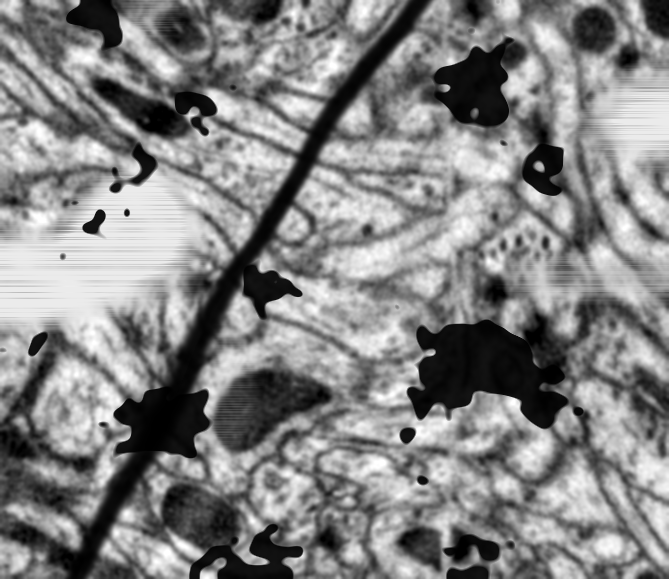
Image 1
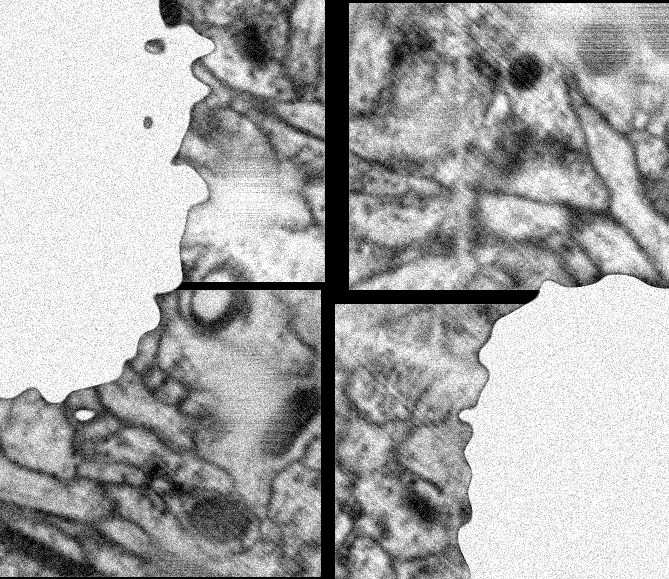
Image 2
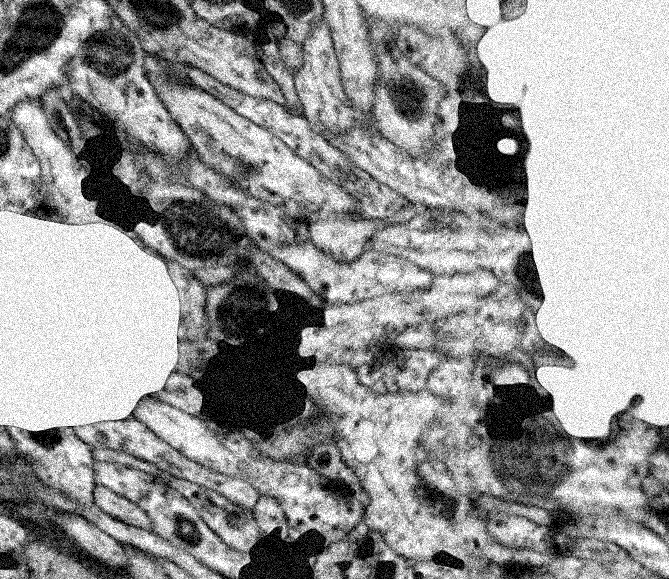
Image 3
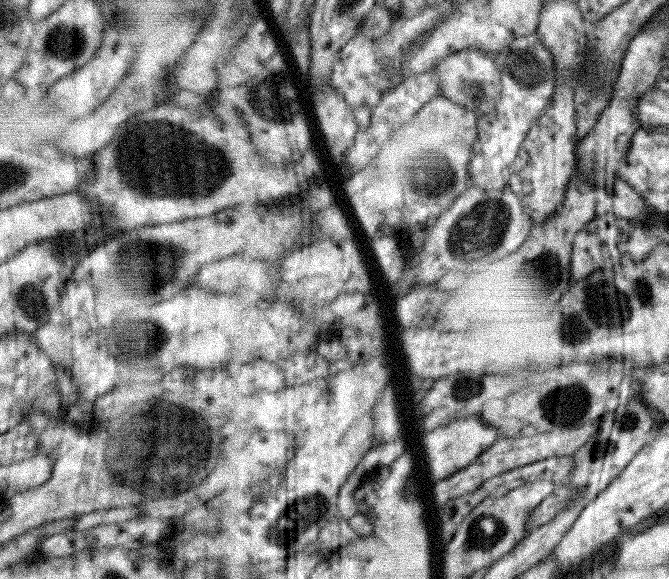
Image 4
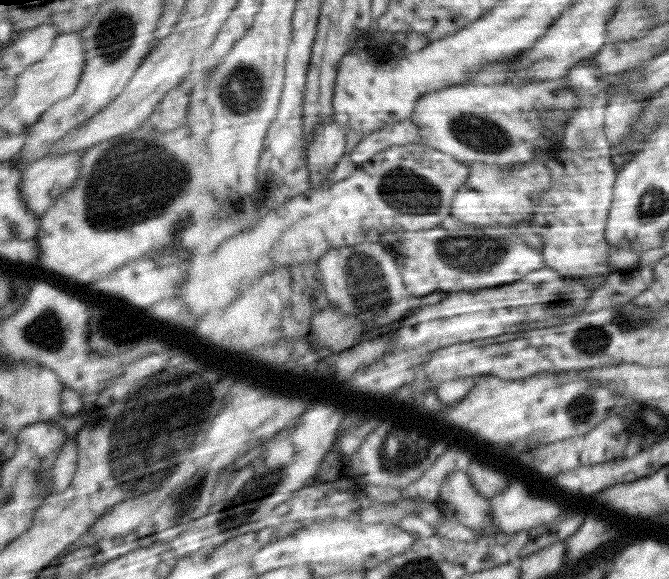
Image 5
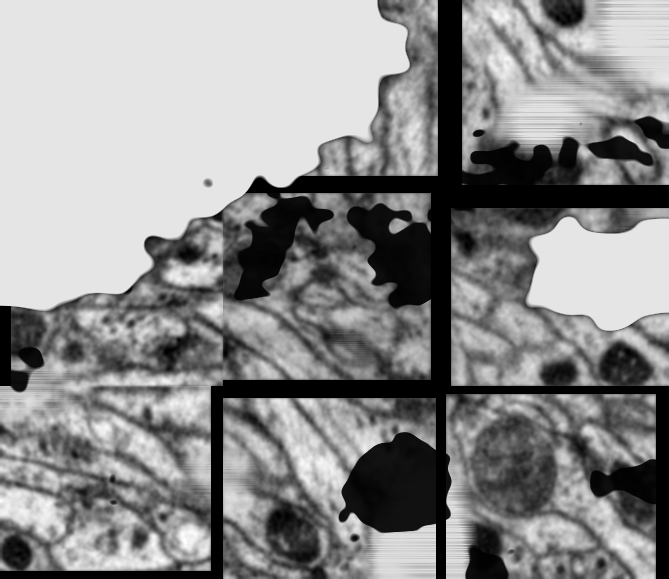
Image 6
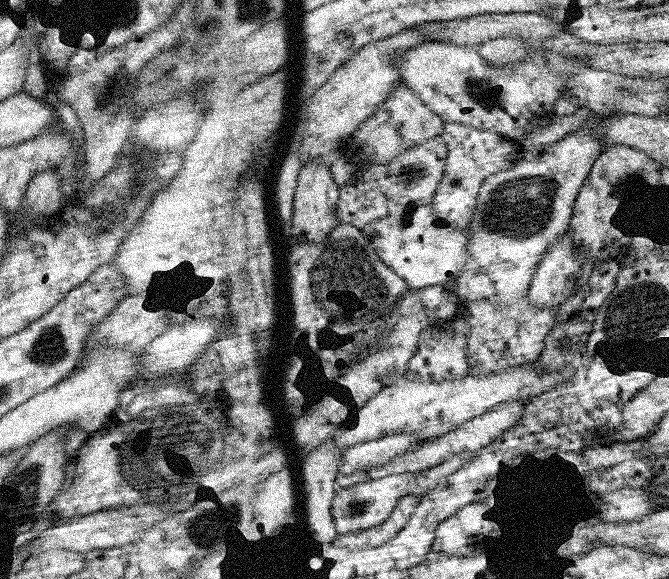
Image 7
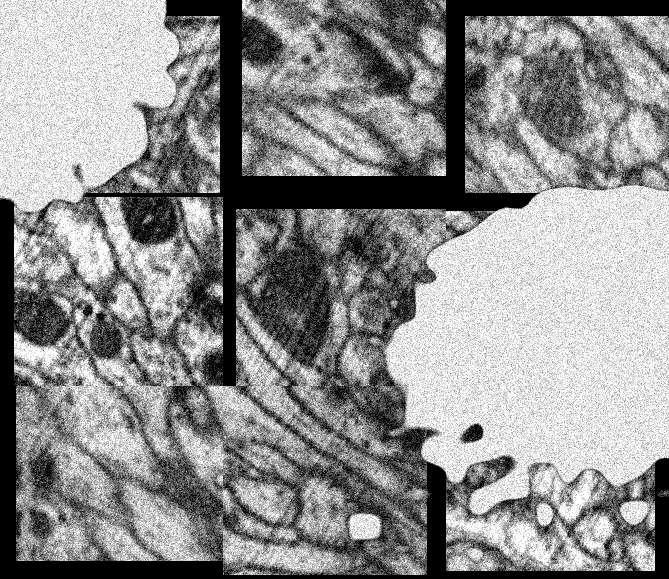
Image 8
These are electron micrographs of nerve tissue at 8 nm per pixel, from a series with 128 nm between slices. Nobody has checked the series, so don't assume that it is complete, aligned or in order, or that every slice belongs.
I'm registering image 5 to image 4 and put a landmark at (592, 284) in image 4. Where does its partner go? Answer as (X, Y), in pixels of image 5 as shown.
(619, 307)

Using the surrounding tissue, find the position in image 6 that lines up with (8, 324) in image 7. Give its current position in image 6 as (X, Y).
(666, 342)

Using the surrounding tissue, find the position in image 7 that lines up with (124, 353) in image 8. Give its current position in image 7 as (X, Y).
(539, 355)

